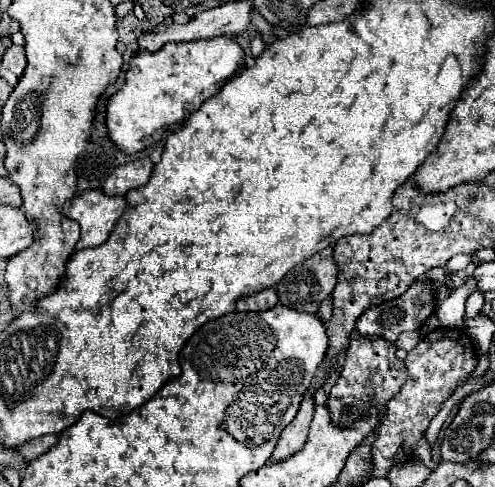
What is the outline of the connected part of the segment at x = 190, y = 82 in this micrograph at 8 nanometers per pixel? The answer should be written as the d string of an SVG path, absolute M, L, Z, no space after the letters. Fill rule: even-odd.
M230 36L198 42L170 42L158 52L138 52L126 70L126 84L110 96L106 124L110 138L126 152L136 154L160 128L184 122L206 98L214 96L236 74L244 58L242 46Z

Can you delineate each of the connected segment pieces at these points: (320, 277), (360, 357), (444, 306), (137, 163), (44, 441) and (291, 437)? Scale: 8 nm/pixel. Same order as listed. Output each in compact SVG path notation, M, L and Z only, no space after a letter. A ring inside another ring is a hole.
M332 246L306 258L294 266L276 286L282 306L300 312L318 312L322 300L326 300L338 280L338 266L332 256Z
M354 330L350 334L350 344L346 350L346 360L342 366L342 374L338 382L330 390L328 398L328 410L330 418L336 426L348 428L360 418L366 416L366 412L374 406L380 414L386 414L386 404L392 400L402 384L406 382L406 364L396 358L397 348L383 338L360 338L358 332Z
M466 278L464 286L460 286L456 292L452 292L446 300L442 300L438 304L436 314L442 322L442 326L452 328L452 330L462 330L462 326L464 326L464 302L474 290L476 290L474 278Z
M148 156L140 158L140 160L132 160L128 164L124 164L124 166L118 166L106 178L102 190L106 194L114 196L114 194L126 194L132 188L140 188L150 180L152 168L154 168L154 162Z
M46 434L46 436L40 436L36 440L28 440L26 444L22 444L22 448L18 448L18 452L30 462L36 456L48 452L48 448L52 448L56 442L58 442L58 434Z
M306 394L302 404L300 404L300 410L298 410L298 416L292 420L290 426L286 426L286 430L282 432L268 464L274 464L274 462L282 462L290 456L294 456L294 452L298 452L304 442L306 442L306 436L308 436L308 426L312 422L312 416L314 416L314 402L312 402L312 394Z

